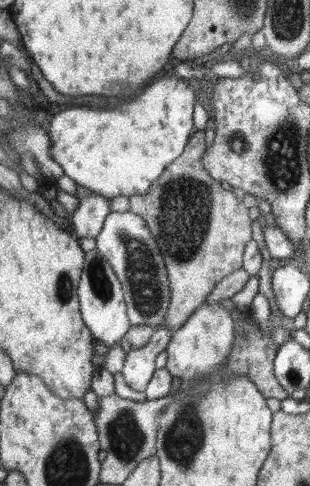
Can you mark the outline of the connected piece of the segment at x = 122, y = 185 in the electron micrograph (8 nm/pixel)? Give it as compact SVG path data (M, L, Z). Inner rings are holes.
M171 75L162 77L157 82L151 82L137 95L121 99L121 102L117 102L117 106L111 112L88 108L61 110L53 116L51 126L49 126L51 156L57 164L60 164L65 176L69 176L79 186L89 188L94 194L100 194L107 199L145 194L163 174L165 168L181 156L182 152L185 152L184 148L189 142L194 126L194 105L197 100L194 84Z

